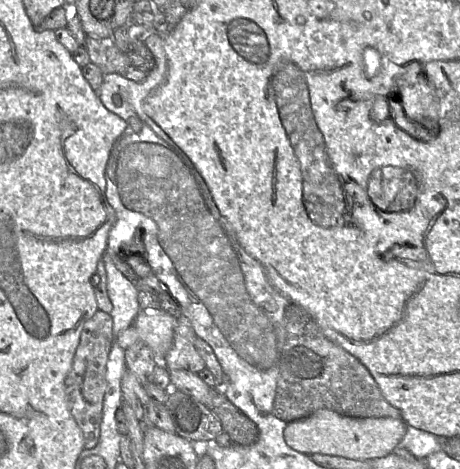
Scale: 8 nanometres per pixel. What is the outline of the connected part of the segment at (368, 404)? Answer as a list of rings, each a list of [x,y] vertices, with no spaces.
[[[290,303],[284,314],[285,344],[274,399],[274,414],[290,423],[320,409],[356,418],[402,419],[400,410],[383,396],[370,371],[356,357],[325,336],[312,315]]]

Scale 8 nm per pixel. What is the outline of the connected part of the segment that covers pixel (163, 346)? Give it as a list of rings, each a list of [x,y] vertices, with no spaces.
[[[141,310],[133,323],[116,336],[116,342],[124,349],[128,349],[137,341],[143,341],[154,353],[157,364],[164,362],[165,356],[170,350],[175,333],[178,316],[170,315],[165,311]]]

